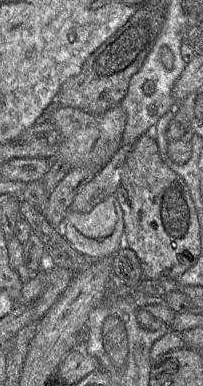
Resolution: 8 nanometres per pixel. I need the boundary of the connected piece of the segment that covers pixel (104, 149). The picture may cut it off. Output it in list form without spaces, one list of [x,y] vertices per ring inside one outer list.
[[[117,105],[102,114],[90,114],[83,110],[58,106],[53,109],[51,120],[60,132],[60,146],[55,157],[46,158],[52,163],[53,159],[61,159],[72,168],[102,168],[122,146],[122,136],[125,129],[127,115],[121,105]]]

